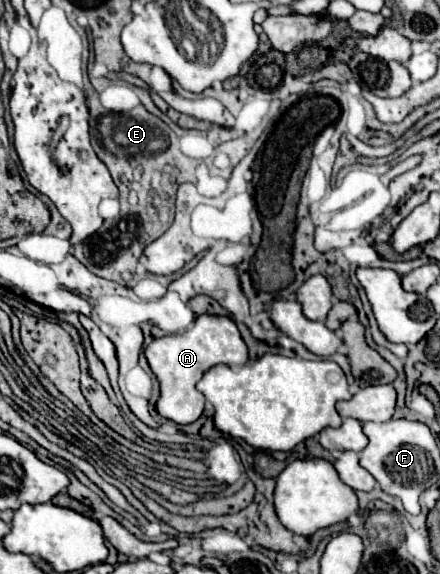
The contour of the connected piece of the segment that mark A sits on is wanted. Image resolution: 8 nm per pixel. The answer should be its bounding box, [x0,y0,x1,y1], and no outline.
[144,314,248,424]

